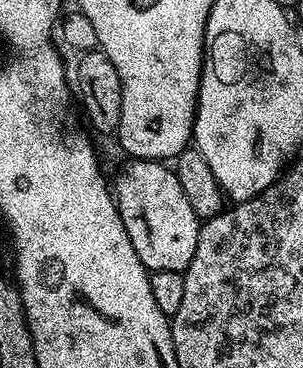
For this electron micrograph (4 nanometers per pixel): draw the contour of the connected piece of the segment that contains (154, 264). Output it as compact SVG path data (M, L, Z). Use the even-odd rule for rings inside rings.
M130 159L127 167L112 183L112 194L118 205L118 212L124 221L124 229L128 229L128 237L132 241L132 249L136 249L136 257L146 266L147 272L180 271L192 261L192 253L196 253L196 241L200 220L198 214L188 205L188 197L184 197L184 189L180 189L180 181L176 177L173 166L157 159Z

